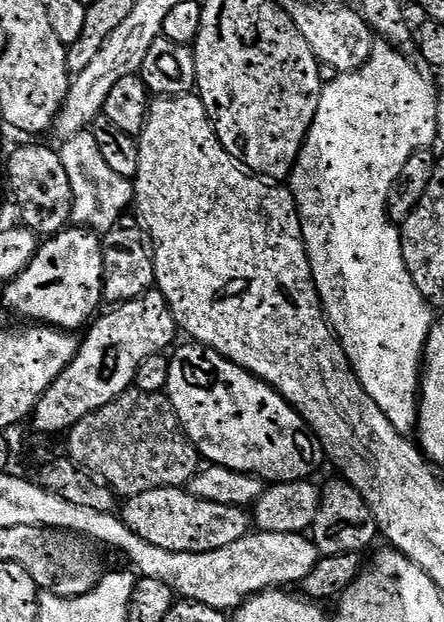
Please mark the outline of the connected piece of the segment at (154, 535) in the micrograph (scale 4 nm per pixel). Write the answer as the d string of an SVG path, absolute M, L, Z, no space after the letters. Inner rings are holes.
M161 486L158 490L140 492L127 497L125 502L126 507L120 510L122 522L136 536L168 552L210 552L240 540L252 530L251 521L243 509L198 499L185 489L173 486Z

